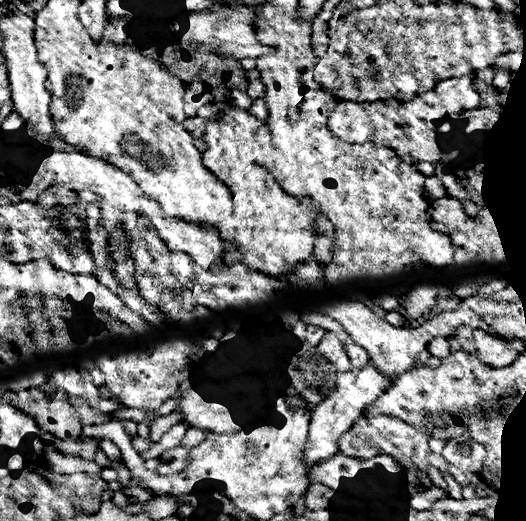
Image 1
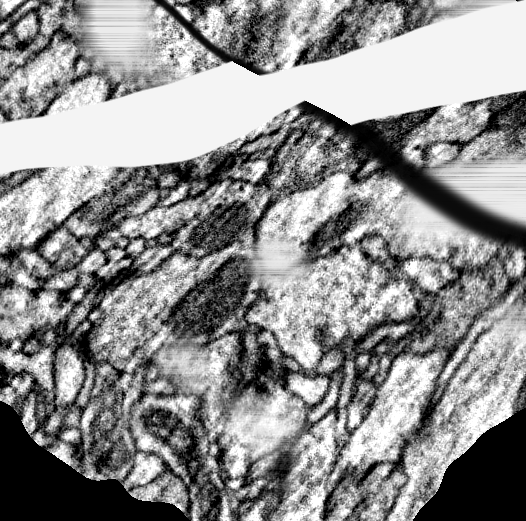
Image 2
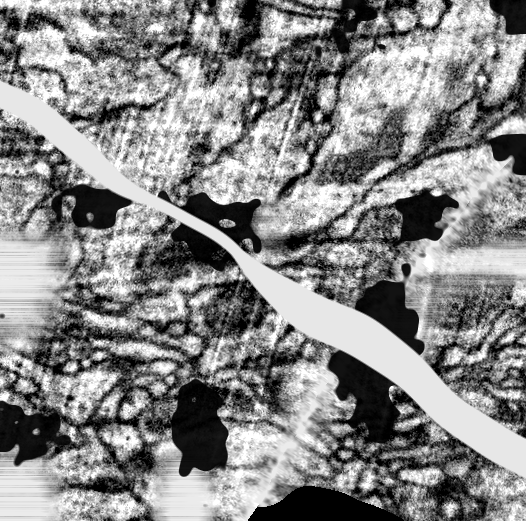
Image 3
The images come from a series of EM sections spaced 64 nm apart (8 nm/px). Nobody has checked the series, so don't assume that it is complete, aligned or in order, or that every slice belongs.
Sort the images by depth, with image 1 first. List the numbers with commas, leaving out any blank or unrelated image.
1, 3, 2

